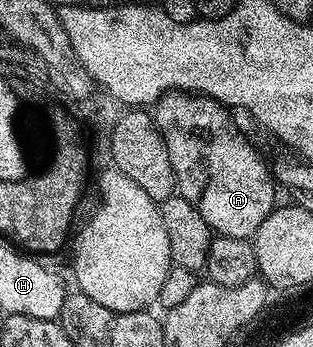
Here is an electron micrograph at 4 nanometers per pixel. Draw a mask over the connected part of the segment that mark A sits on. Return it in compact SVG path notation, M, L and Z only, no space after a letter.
M171 92L152 107L152 117L168 148L177 193L204 216L215 235L253 239L276 208L276 179L254 146L230 119L231 111L205 94Z

